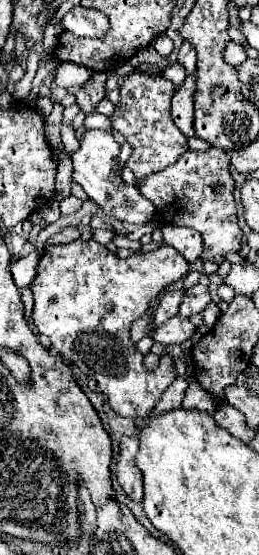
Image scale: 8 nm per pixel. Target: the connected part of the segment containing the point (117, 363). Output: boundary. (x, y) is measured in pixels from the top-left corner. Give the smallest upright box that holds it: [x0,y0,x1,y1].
[29,239,189,419]

